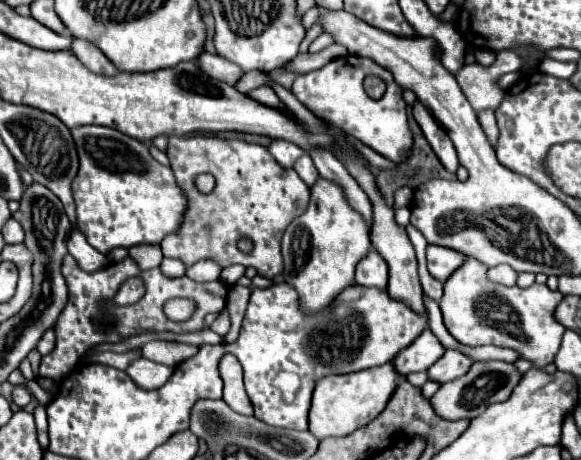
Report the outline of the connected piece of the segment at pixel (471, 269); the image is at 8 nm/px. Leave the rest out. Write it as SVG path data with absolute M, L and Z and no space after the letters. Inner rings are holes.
M465 258L459 272L455 272L455 278L447 278L445 294L439 300L439 306L449 334L465 346L495 344L513 348L521 354L521 358L531 360L535 368L551 364L565 332L555 318L555 310L563 300L563 294L541 284L533 284L529 288L503 286L491 282L487 278L487 270L489 268L477 258Z

